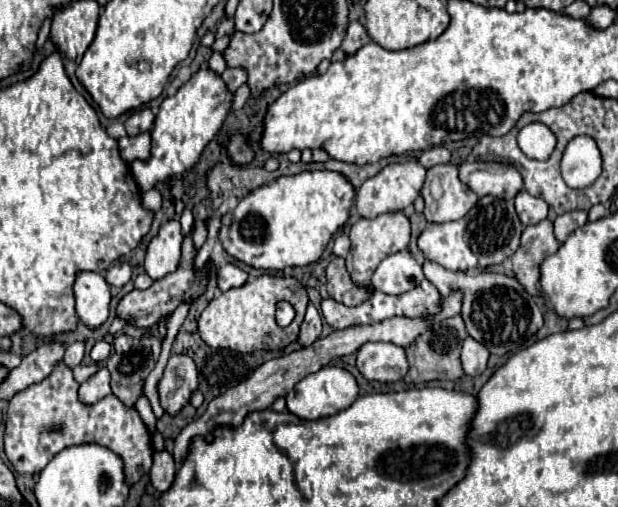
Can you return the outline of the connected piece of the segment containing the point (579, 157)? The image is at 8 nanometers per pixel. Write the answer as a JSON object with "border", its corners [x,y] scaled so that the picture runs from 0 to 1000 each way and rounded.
{"border":[[[934,266],[914,290],[908,314],[908,345],[924,373],[956,367],[974,339],[974,312],[960,272]]]}

